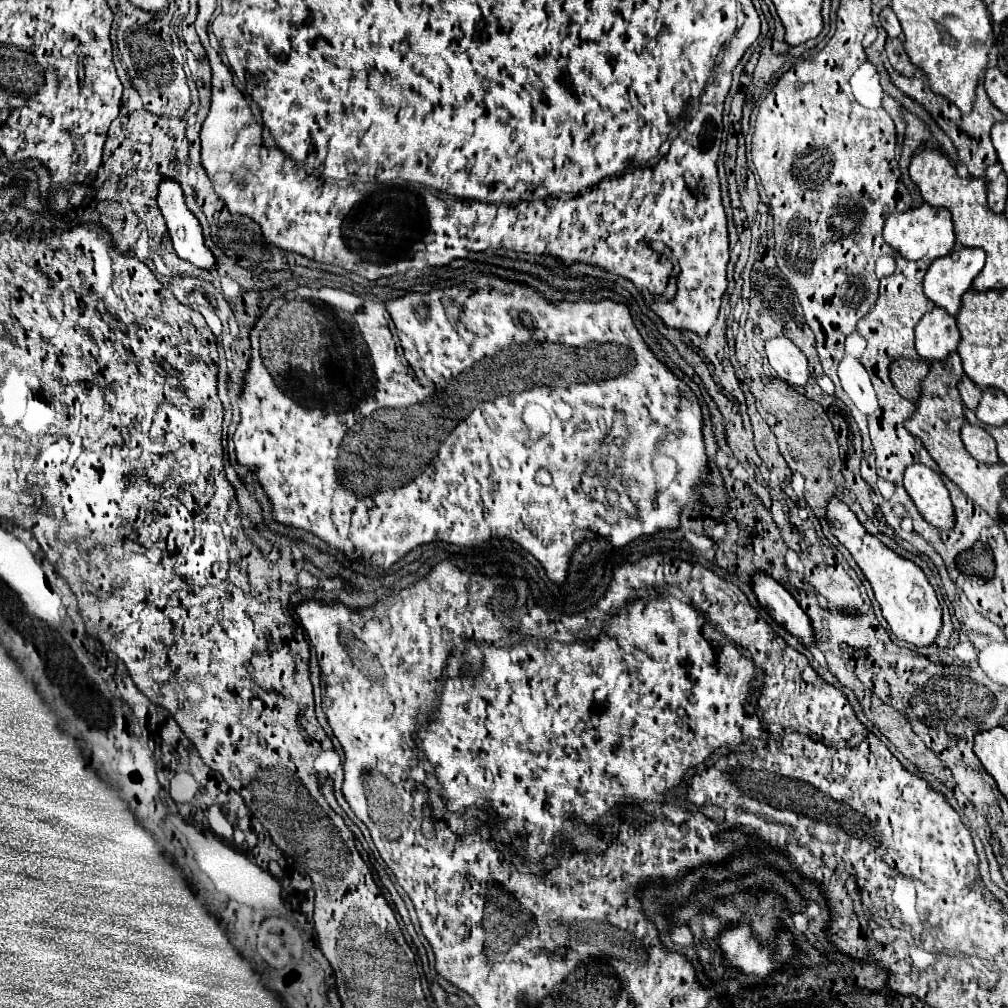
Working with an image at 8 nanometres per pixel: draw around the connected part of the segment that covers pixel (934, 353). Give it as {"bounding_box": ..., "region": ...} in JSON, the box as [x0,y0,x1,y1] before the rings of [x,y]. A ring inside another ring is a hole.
{"bounding_box":[916,306,960,362],"region":[[[934,306],[926,312],[916,324],[916,350],[920,358],[932,362],[942,360],[958,348],[960,332],[956,318],[950,316],[940,306]]]}

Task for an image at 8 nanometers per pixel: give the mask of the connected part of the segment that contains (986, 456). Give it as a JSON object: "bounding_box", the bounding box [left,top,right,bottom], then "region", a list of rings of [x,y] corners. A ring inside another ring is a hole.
{"bounding_box":[962,424,1000,464],"region":[[[964,424],[962,426],[962,442],[966,444],[966,450],[982,464],[998,464],[1000,458],[996,454],[996,442],[994,438],[980,426]]]}

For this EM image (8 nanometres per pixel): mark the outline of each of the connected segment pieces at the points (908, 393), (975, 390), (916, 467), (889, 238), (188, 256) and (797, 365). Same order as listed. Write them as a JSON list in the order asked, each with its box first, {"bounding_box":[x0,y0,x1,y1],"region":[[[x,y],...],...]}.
[{"bounding_box":[890,360,928,402],"region":[[[894,360],[890,366],[890,380],[894,384],[894,388],[898,390],[898,394],[910,402],[918,402],[918,394],[922,394],[922,380],[928,374],[928,364],[922,360]]]},{"bounding_box":[958,376,982,410],"region":[[[962,376],[962,380],[958,382],[958,390],[960,390],[964,406],[968,406],[970,410],[976,410],[980,396],[982,396],[982,390],[968,376]]]},{"bounding_box":[904,464,954,528],"region":[[[912,464],[904,472],[904,488],[918,512],[936,528],[954,526],[954,508],[942,478],[924,464]]]},{"bounding_box":[884,202,956,262],"region":[[[926,202],[918,208],[910,208],[900,214],[890,214],[884,224],[884,240],[908,260],[932,262],[940,256],[946,256],[956,242],[952,228],[952,214],[946,208],[932,208]]]},{"bounding_box":[158,178,214,270],"region":[[[164,178],[158,188],[158,206],[168,224],[174,250],[182,260],[192,262],[198,268],[210,270],[214,266],[212,252],[204,246],[202,228],[196,216],[186,208],[182,188],[176,180]]]},{"bounding_box":[766,336,810,386],"region":[[[784,336],[766,342],[766,354],[770,366],[776,370],[778,378],[790,386],[804,386],[810,378],[806,356]]]}]

